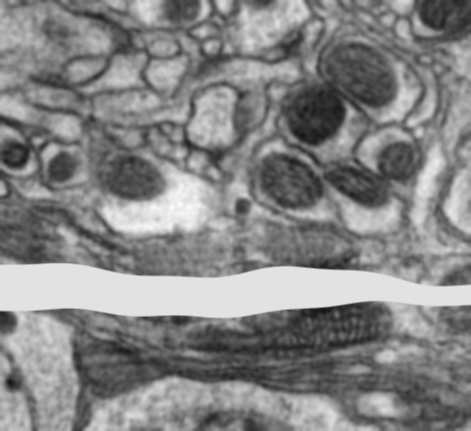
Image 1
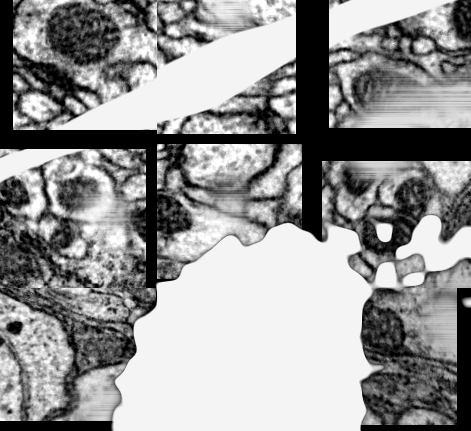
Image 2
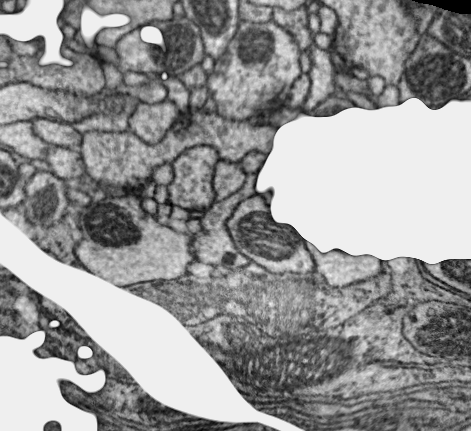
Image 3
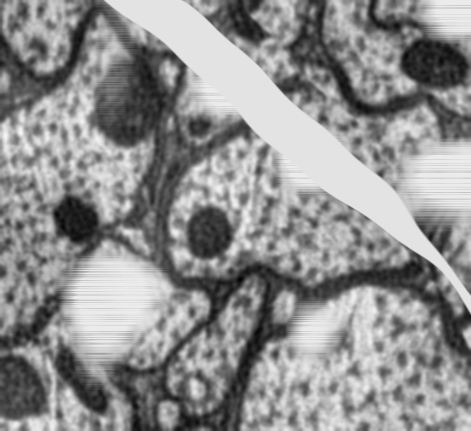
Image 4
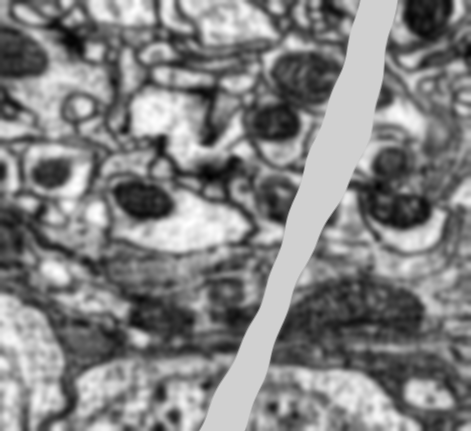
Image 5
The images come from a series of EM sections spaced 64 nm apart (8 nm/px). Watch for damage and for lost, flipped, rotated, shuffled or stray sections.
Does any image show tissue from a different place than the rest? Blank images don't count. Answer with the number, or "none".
4

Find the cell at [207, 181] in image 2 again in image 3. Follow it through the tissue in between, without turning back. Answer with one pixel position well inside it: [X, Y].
[192, 192]

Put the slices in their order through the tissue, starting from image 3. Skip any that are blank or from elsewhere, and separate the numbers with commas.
3, 1, 5, 2

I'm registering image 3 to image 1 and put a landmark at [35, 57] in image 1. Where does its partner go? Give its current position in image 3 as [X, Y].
[33, 91]

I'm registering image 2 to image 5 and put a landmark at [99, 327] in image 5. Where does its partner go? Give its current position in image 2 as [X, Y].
[114, 332]

